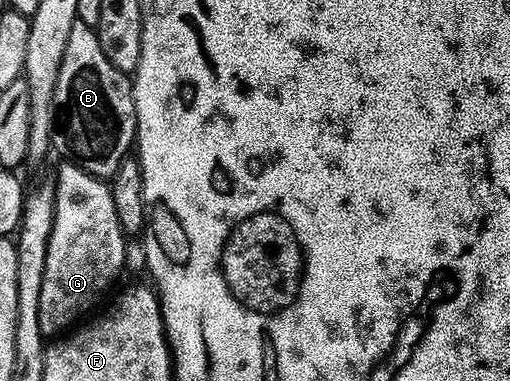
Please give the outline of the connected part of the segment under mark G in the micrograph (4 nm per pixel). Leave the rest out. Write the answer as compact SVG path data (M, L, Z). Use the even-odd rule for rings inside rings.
M62 164L62 167L56 170L56 179L56 218L48 244L44 286L40 292L40 328L43 335L50 340L57 339L71 328L77 327L85 314L95 313L93 310L97 308L98 301L109 292L110 285L121 276L122 269L126 266L128 242L127 235L123 234L120 220L116 216L116 200L112 200L112 192L103 179L93 178L88 172L73 164Z

